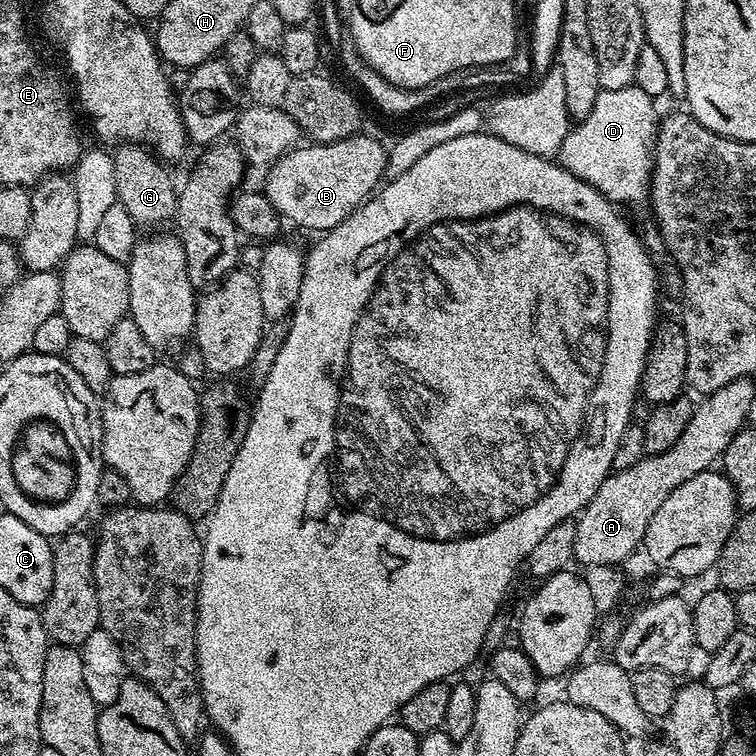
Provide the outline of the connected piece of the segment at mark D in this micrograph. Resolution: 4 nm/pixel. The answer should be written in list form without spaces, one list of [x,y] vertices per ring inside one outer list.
[[[635,86],[600,91],[594,110],[590,110],[584,120],[569,127],[558,162],[567,172],[594,185],[617,205],[636,200],[643,192],[645,195],[646,176],[640,173],[640,160],[651,161],[658,127],[658,115],[652,104],[655,104],[653,97]]]

